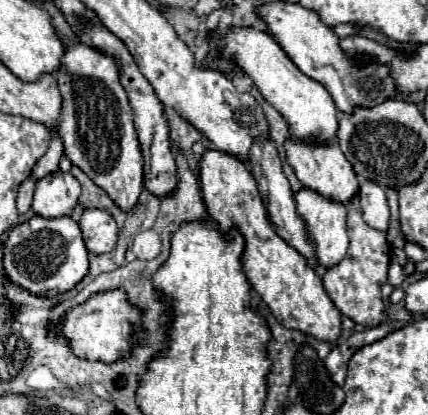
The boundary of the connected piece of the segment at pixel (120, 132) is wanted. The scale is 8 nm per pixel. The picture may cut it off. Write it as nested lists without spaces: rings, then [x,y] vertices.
[[[76,44],[76,46],[68,46],[60,70],[56,74],[56,82],[62,94],[62,110],[60,110],[60,124],[58,124],[58,132],[60,138],[64,140],[64,154],[70,158],[72,164],[76,164],[78,168],[82,168],[100,188],[104,188],[108,192],[108,196],[122,208],[122,210],[132,210],[134,204],[138,202],[138,196],[142,192],[142,152],[138,146],[138,136],[136,136],[136,128],[134,128],[134,120],[132,120],[132,108],[130,102],[126,98],[126,92],[120,84],[118,78],[118,66],[116,62],[90,48],[84,44]]]

